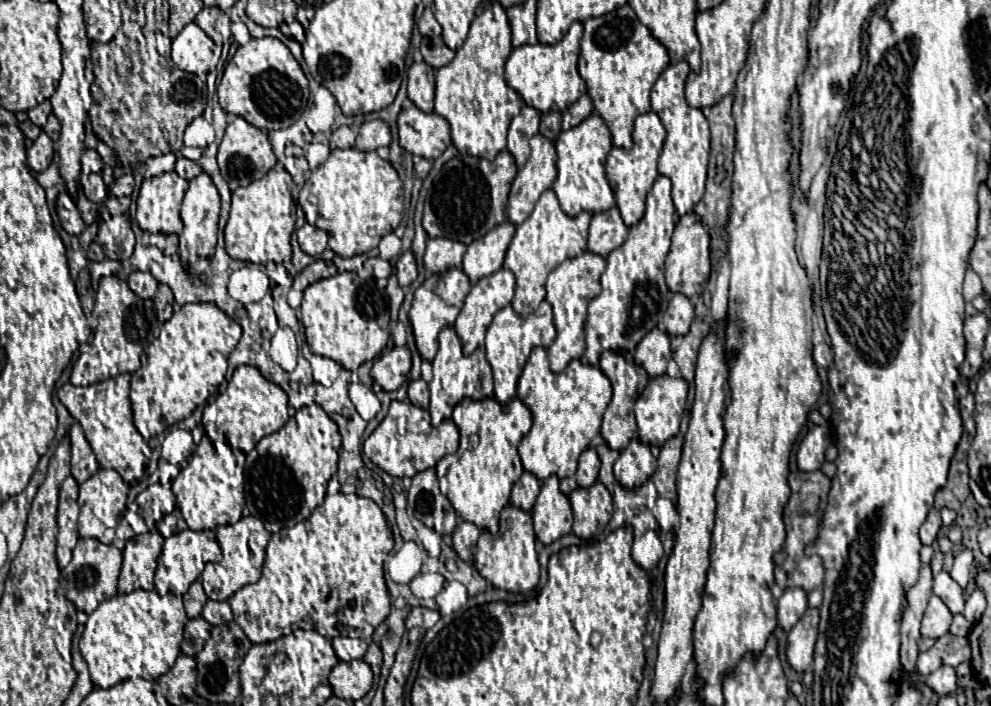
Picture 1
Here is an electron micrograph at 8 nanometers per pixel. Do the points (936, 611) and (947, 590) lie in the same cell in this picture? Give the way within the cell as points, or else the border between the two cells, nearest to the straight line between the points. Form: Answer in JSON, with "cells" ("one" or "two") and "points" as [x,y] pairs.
{"cells":"two","points":[[934,594],[937,595],[937,597],[941,598],[941,601],[943,601],[943,603],[947,605],[947,607],[951,610],[951,613],[954,616]]}

